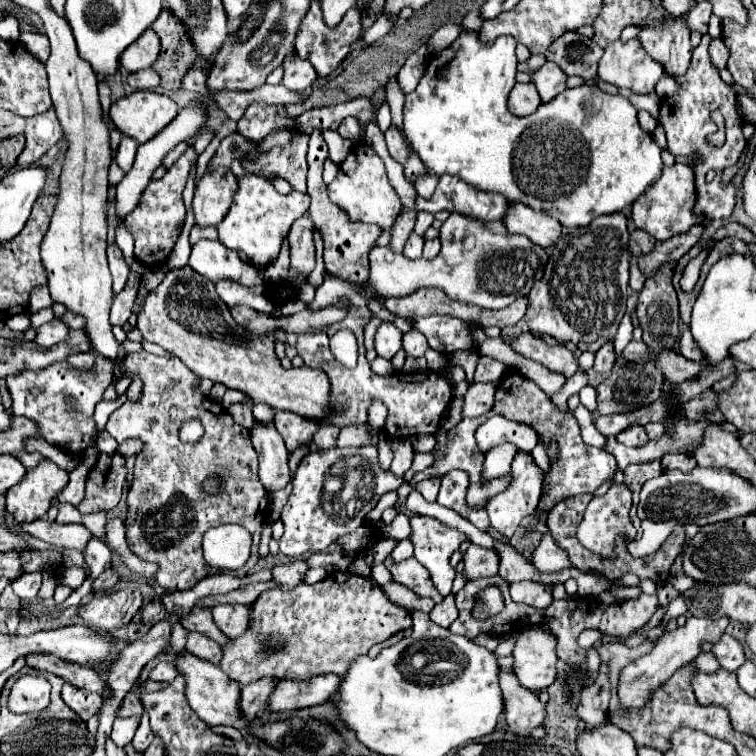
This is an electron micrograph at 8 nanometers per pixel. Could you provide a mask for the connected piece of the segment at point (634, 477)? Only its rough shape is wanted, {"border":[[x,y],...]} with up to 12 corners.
{"border":[[660,460],[632,464],[624,470],[624,484],[632,492],[630,518],[642,535],[637,516],[640,491],[646,480],[660,476]]}

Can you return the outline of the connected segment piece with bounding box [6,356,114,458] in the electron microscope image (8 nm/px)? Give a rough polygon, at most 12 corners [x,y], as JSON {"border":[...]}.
{"border":[[114,360],[6,378],[12,410],[82,458]]}

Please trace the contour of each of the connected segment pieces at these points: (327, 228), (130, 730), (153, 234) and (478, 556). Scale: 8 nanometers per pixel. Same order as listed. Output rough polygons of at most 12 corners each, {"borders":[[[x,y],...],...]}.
{"borders":[[[312,132],[308,196],[324,236],[326,272],[350,284],[368,278],[368,252],[382,228],[352,222],[328,200],[328,146]],[[116,716],[111,732],[120,747],[130,743],[141,716]],[[188,148],[162,180],[152,180],[124,226],[134,256],[156,268],[184,224]],[[471,544],[464,554],[468,580],[494,576],[494,548]]]}

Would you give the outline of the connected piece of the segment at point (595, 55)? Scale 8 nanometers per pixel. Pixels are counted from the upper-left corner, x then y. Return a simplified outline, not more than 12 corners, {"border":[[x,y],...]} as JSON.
{"border":[[568,31],[544,56],[592,80],[604,48]]}

